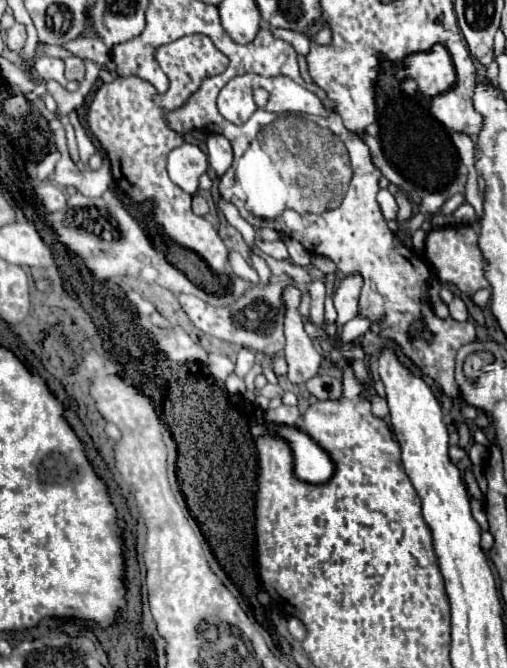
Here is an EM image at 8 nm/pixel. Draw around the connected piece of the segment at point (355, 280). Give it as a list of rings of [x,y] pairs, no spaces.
[[[349,273],[343,279],[339,279],[335,293],[333,293],[333,303],[337,309],[337,327],[341,329],[349,319],[355,317],[357,313],[357,301],[361,293],[363,279],[359,273]]]

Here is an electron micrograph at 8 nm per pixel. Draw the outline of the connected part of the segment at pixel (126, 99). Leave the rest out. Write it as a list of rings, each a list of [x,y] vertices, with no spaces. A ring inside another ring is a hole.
[[[115,77],[113,83],[103,83],[89,107],[89,129],[107,151],[117,185],[137,203],[153,201],[155,219],[173,241],[199,253],[215,275],[229,275],[229,249],[223,239],[207,219],[191,211],[191,195],[177,187],[167,175],[167,155],[173,147],[183,143],[183,137],[165,123],[157,95],[159,93],[149,83],[137,77]]]

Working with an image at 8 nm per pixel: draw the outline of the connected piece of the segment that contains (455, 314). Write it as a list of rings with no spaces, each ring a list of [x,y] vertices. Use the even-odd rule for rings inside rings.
[[[455,297],[455,299],[449,303],[449,311],[451,311],[451,317],[453,317],[455,321],[467,321],[465,303],[463,303],[459,297]]]

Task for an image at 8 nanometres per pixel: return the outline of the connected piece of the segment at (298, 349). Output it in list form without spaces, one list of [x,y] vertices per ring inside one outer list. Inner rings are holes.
[[[291,283],[283,289],[281,301],[285,307],[285,359],[289,365],[289,381],[295,385],[303,385],[311,379],[321,365],[321,355],[315,351],[311,337],[303,327],[303,319],[299,315],[303,287]]]

